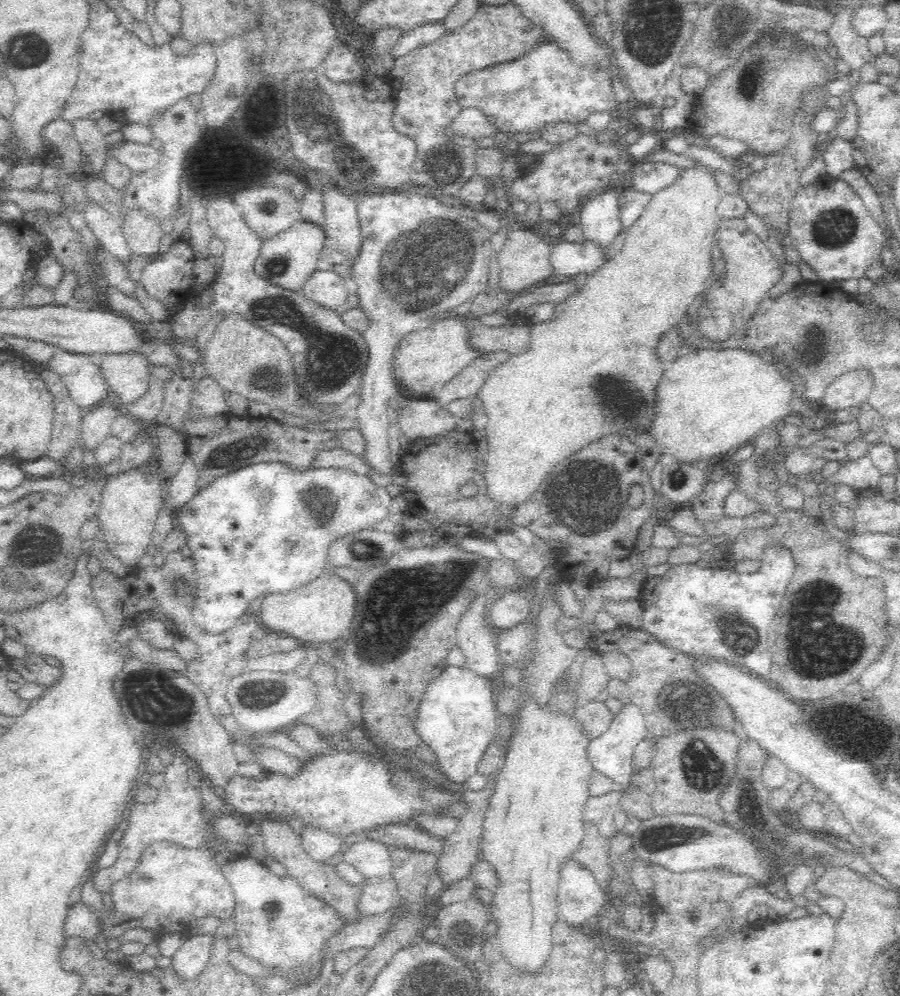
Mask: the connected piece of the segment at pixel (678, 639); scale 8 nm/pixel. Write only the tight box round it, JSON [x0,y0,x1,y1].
[638,544,792,676]

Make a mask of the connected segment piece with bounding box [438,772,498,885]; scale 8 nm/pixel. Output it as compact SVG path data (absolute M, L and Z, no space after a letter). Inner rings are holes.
M498 772L489 775L486 778L487 784L483 790L472 792L466 790L466 792L464 792L464 802L466 802L468 808L466 808L464 814L460 816L458 828L446 838L444 854L438 858L438 862L440 862L440 866L438 866L438 874L439 876L442 876L441 885L468 877L472 867L479 862L479 846L481 845L483 824L484 820L486 820L486 814L488 814L490 799L494 796L492 792L494 792L496 782L498 782Z

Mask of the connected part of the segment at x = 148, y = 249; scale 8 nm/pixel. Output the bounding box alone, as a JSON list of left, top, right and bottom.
[120,212,162,256]

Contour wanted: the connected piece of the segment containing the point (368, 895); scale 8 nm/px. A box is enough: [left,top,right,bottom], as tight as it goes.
[358,880,398,915]

